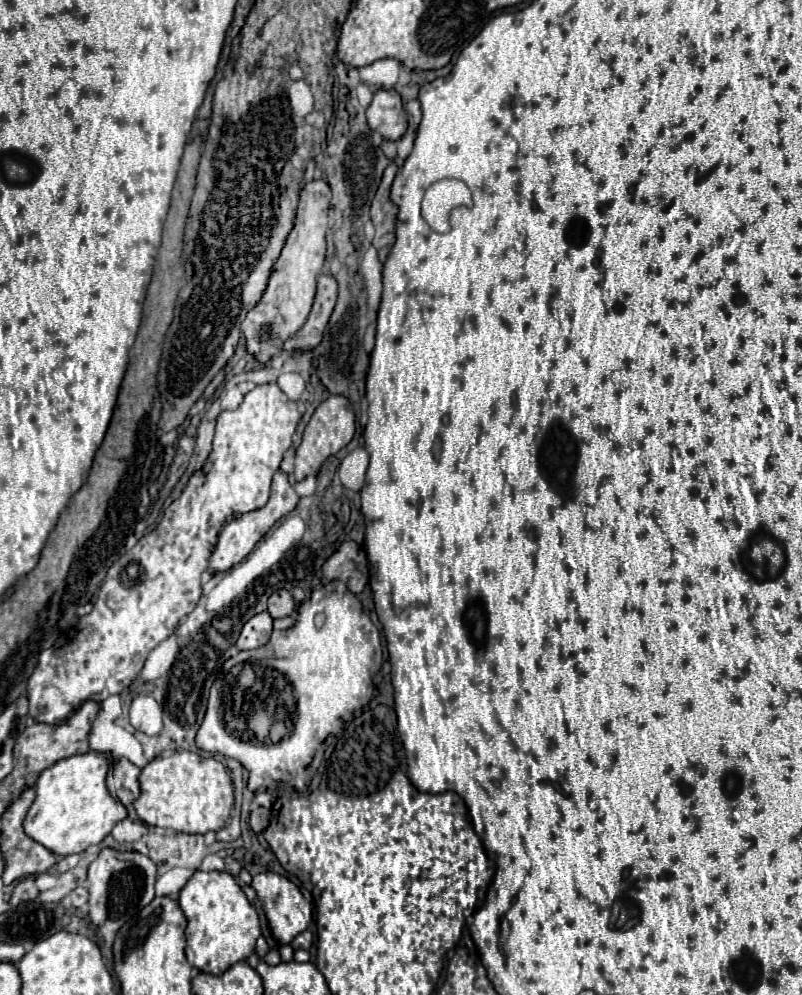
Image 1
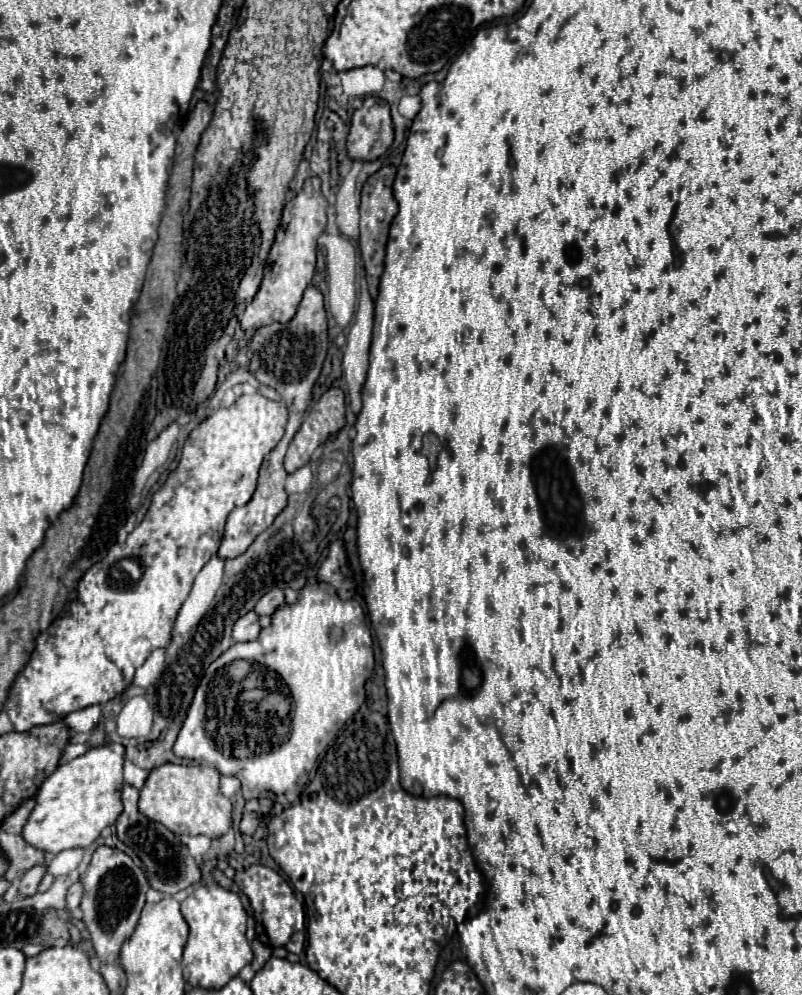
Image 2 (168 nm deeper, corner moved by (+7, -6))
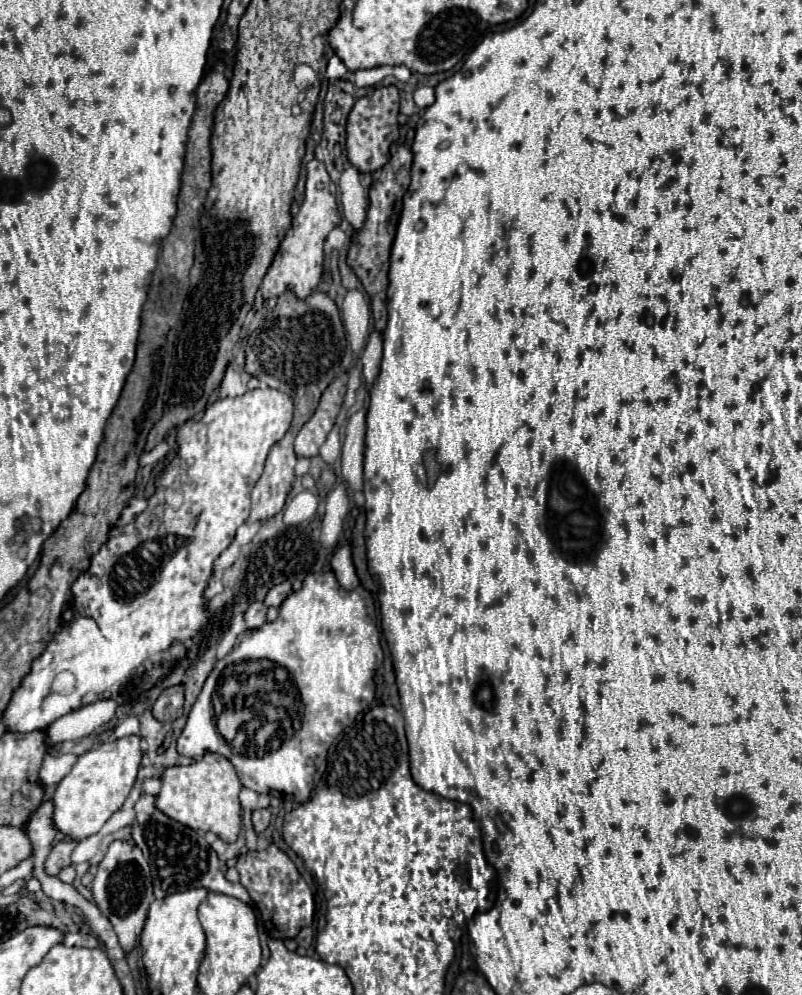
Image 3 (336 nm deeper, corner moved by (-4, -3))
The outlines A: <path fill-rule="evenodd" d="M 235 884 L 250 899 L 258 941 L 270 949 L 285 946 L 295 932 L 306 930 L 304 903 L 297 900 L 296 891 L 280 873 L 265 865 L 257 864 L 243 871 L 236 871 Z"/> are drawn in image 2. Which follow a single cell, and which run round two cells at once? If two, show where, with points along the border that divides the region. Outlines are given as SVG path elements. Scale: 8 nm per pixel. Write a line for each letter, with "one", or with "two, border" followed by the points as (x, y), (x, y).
A: one

